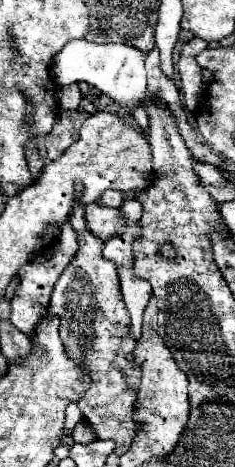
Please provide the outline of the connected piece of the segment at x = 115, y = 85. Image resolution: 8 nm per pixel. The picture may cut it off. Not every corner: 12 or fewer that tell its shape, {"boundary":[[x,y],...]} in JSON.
{"boundary":[[70,40],[56,84],[88,82],[126,114],[146,102],[144,56]]}

